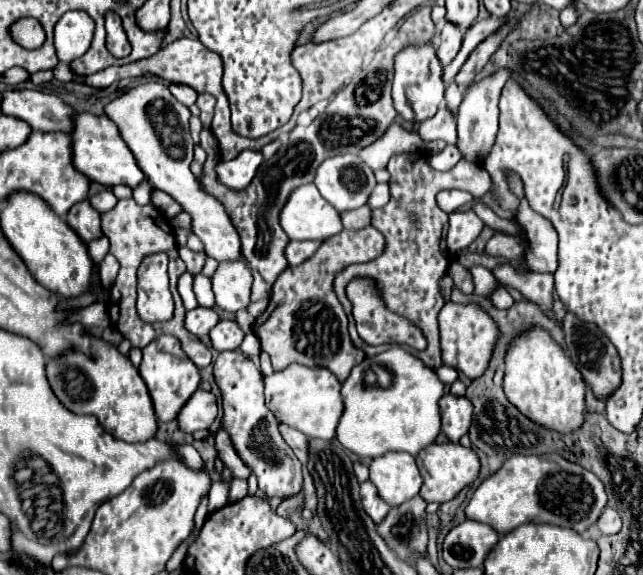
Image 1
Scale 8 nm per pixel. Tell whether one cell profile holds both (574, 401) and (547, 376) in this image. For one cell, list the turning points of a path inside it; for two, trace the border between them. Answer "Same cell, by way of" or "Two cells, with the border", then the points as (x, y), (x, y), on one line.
Same cell, by way of (566, 390), (556, 390)

